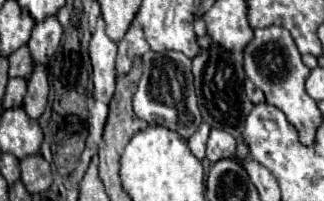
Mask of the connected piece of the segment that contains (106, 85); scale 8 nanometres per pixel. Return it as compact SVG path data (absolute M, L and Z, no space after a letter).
M102 17L98 19L96 31L90 39L90 59L94 67L94 97L98 101L110 103L116 81L116 43L106 35L106 25Z

